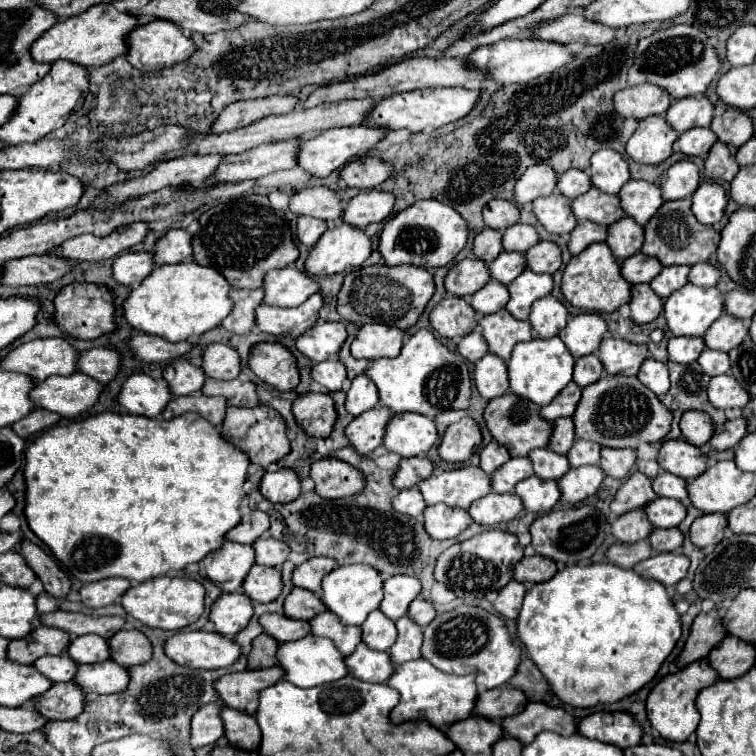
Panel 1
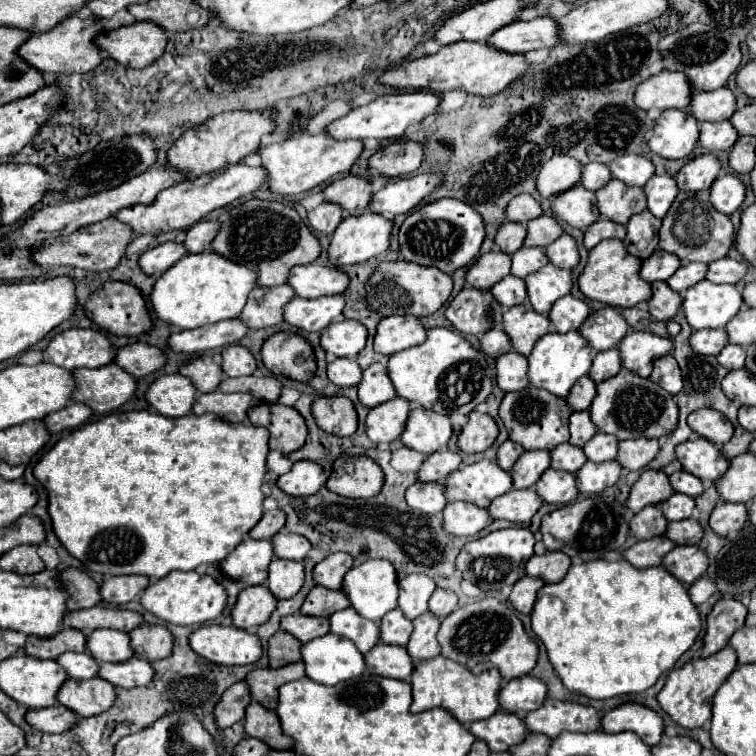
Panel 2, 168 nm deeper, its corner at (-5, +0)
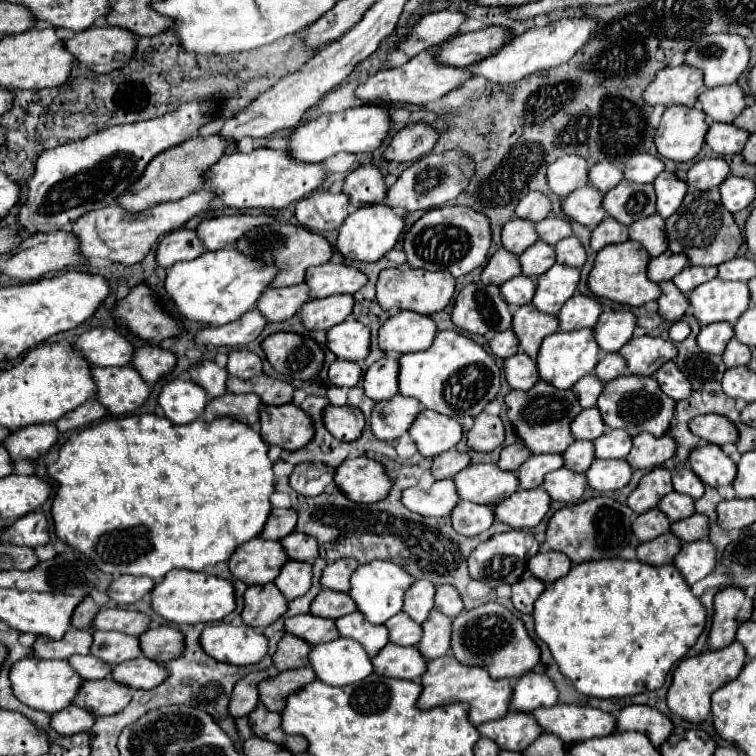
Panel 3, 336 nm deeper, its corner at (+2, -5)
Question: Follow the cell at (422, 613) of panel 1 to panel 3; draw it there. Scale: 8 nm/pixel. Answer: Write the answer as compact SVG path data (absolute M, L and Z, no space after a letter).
M441 585L435 595L435 609L439 613L445 613L451 619L457 617L463 611L463 603L461 603L457 589L451 585Z

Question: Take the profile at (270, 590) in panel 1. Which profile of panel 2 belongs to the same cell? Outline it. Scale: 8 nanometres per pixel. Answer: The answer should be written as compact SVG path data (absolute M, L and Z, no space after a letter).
M274 560L266 584L278 600L292 598L304 586L304 562Z

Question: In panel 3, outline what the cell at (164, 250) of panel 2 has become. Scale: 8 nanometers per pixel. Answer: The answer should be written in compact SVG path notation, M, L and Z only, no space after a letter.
M179 229L179 231L173 231L167 237L163 237L163 241L157 247L155 261L159 267L169 269L171 265L175 265L179 261L195 259L201 253L203 253L203 247L201 247L195 231Z

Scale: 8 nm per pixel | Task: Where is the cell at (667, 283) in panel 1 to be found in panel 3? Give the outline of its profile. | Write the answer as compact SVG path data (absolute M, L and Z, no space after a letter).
M685 267L679 275L673 277L673 283L677 285L677 289L681 289L681 293L689 295L697 285L711 281L717 275L717 267Z

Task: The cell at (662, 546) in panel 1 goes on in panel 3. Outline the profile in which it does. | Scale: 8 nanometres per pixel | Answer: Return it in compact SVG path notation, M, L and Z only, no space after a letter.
M691 515L687 519L681 519L677 523L671 523L671 533L675 537L679 537L683 543L691 543L691 541L701 541L707 539L709 535L709 523L705 515Z

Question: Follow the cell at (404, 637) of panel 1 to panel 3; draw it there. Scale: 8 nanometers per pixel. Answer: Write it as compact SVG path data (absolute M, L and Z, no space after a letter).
M431 611L423 621L423 637L417 643L417 649L425 659L437 659L449 651L451 637L451 617L445 617L439 611Z

